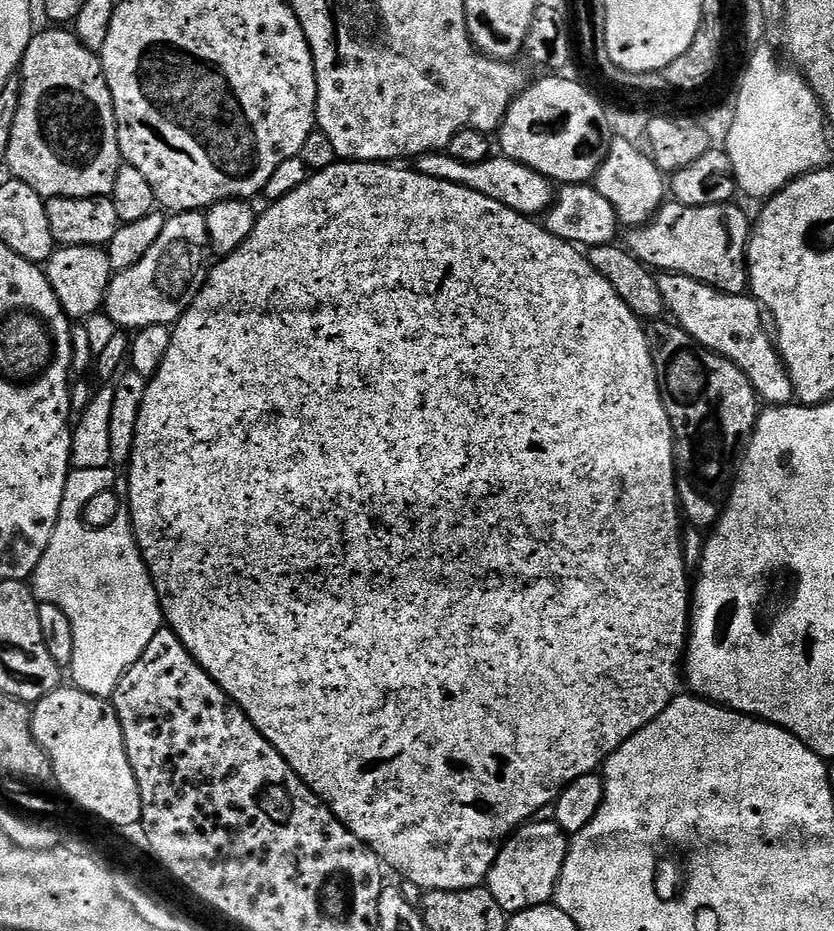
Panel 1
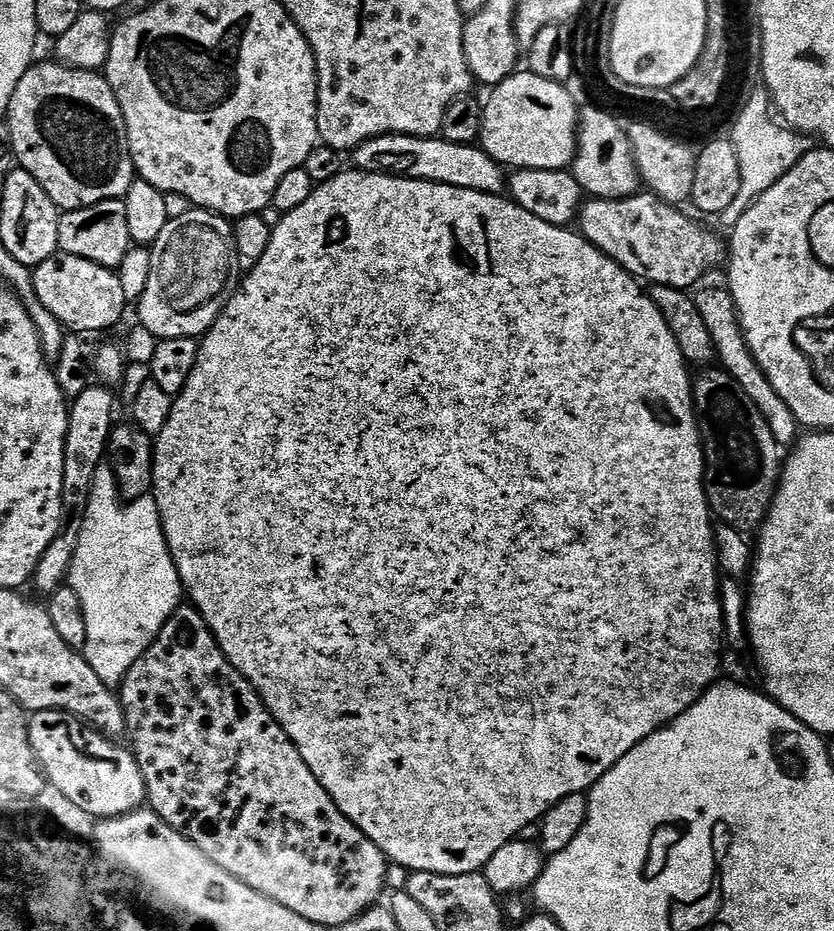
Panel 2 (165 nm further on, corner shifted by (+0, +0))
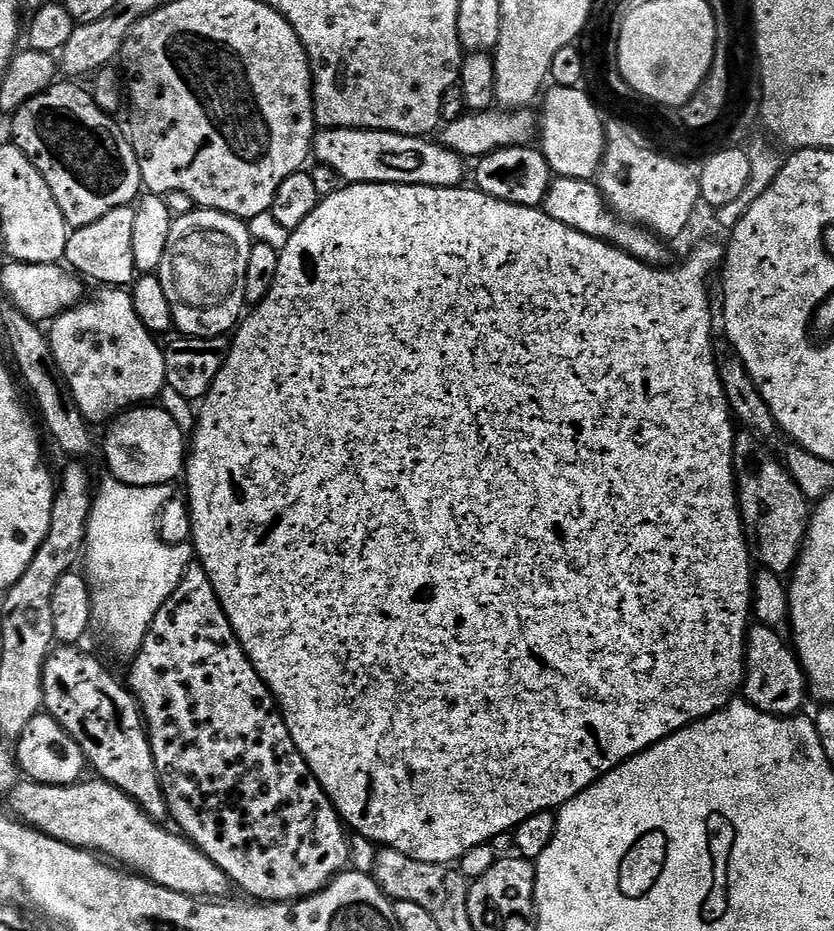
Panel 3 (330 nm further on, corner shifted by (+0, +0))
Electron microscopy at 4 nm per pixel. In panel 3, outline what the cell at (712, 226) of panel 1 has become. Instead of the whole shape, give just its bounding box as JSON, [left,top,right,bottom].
[542,176,668,266]

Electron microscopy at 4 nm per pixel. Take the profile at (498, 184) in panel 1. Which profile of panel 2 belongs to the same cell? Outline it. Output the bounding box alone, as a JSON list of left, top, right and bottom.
[354,136,506,196]

